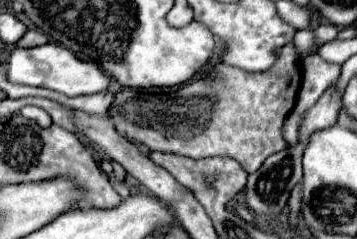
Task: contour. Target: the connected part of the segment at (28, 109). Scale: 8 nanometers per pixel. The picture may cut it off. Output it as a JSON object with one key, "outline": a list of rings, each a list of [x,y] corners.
{"outline":[[[25,106],[23,108],[23,116],[25,118],[29,118],[29,120],[35,120],[39,126],[43,126],[43,128],[47,128],[51,122],[51,116],[43,110],[43,108],[39,108],[39,106]]]}

